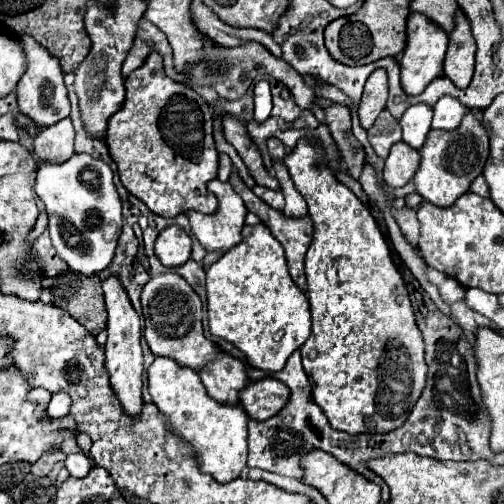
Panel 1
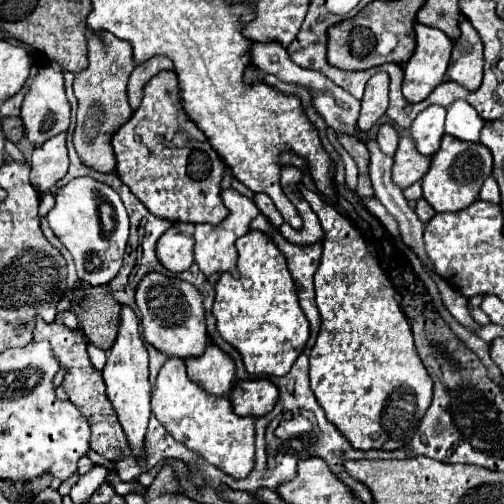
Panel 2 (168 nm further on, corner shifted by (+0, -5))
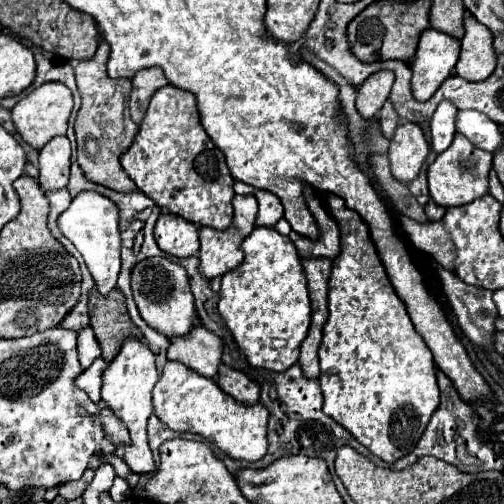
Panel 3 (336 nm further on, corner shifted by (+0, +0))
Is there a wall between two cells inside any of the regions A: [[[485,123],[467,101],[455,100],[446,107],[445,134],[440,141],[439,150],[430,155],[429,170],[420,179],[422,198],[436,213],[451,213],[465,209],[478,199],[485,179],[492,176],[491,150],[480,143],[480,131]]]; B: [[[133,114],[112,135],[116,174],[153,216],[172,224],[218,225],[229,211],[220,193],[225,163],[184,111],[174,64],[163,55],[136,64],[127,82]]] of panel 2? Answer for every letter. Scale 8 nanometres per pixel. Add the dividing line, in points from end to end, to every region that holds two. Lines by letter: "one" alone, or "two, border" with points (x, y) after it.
A: two, border (445, 134), (450, 134), (461, 140), (479, 142)
B: two, border (173, 70), (159, 70), (144, 84), (140, 103), (134, 110)

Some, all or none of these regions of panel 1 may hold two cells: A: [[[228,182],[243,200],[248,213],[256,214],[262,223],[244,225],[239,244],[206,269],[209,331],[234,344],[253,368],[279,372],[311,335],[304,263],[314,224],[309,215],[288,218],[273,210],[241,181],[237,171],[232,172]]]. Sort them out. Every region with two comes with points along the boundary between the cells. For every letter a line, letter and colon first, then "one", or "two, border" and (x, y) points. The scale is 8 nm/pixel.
A: two, border (261, 223), (280, 243), (287, 264), (287, 271), (292, 281), (305, 293)

